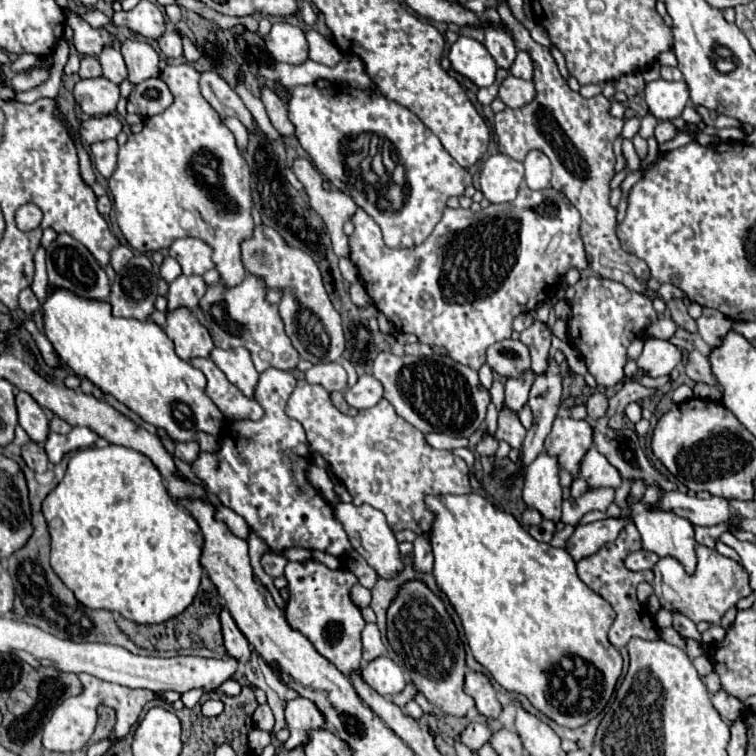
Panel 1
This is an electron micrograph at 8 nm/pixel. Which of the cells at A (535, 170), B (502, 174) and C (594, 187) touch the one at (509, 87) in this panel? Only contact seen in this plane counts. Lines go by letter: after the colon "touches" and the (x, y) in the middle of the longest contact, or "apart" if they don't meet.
A: apart
B: apart
C: touches (526, 103)

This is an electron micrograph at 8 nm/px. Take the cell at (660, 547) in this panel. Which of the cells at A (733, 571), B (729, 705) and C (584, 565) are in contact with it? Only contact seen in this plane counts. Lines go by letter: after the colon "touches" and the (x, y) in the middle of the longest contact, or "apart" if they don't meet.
A: touches (682, 564)
B: apart
C: touches (638, 532)

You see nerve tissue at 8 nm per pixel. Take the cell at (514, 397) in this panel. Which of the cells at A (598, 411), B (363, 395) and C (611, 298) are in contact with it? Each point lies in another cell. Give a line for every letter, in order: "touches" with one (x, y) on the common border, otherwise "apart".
A: apart
B: apart
C: apart

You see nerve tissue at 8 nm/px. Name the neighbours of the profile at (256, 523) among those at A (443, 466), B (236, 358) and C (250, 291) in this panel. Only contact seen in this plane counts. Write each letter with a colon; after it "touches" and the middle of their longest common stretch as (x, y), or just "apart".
A: touches (296, 419)
B: touches (255, 386)
C: touches (277, 368)

